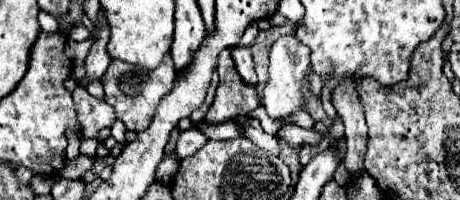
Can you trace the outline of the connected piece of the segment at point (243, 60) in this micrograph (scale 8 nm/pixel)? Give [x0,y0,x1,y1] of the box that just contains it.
[232,48,256,86]

